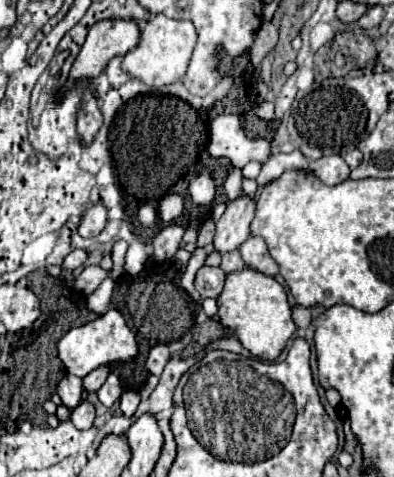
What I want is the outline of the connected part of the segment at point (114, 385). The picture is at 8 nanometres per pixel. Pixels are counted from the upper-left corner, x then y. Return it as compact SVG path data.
M112 372L106 382L102 384L102 388L96 392L98 394L98 400L104 404L104 406L112 406L120 396L122 396L122 386L120 386L120 378Z

